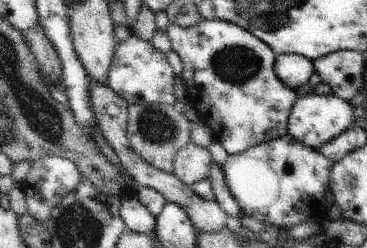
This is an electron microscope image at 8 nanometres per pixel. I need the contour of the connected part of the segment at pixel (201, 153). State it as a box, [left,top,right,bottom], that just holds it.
[174,141,211,187]

